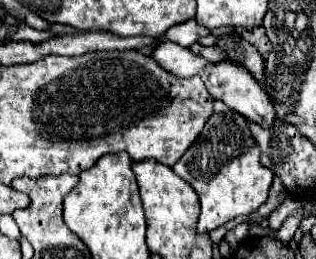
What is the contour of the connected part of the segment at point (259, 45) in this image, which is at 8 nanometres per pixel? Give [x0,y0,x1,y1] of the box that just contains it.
[240,27,272,55]

